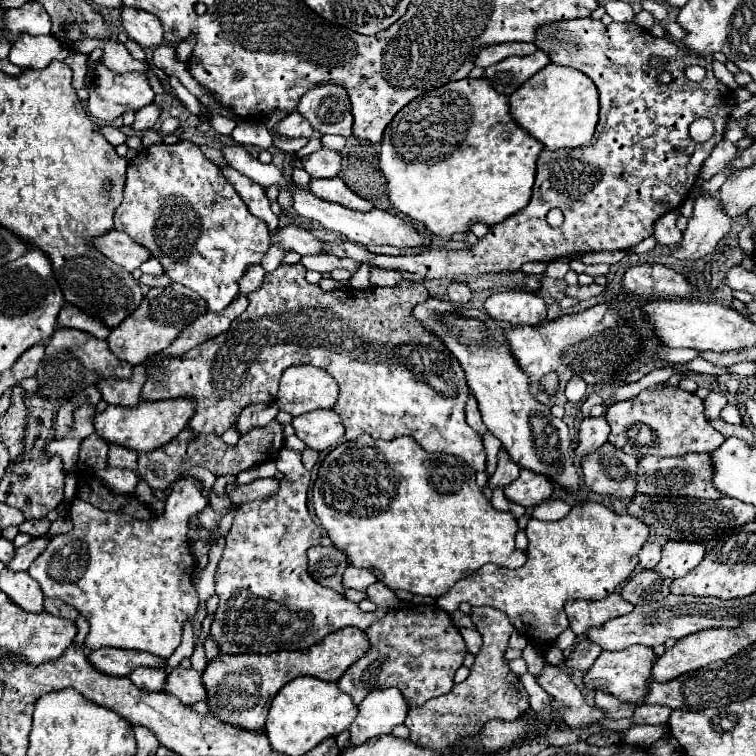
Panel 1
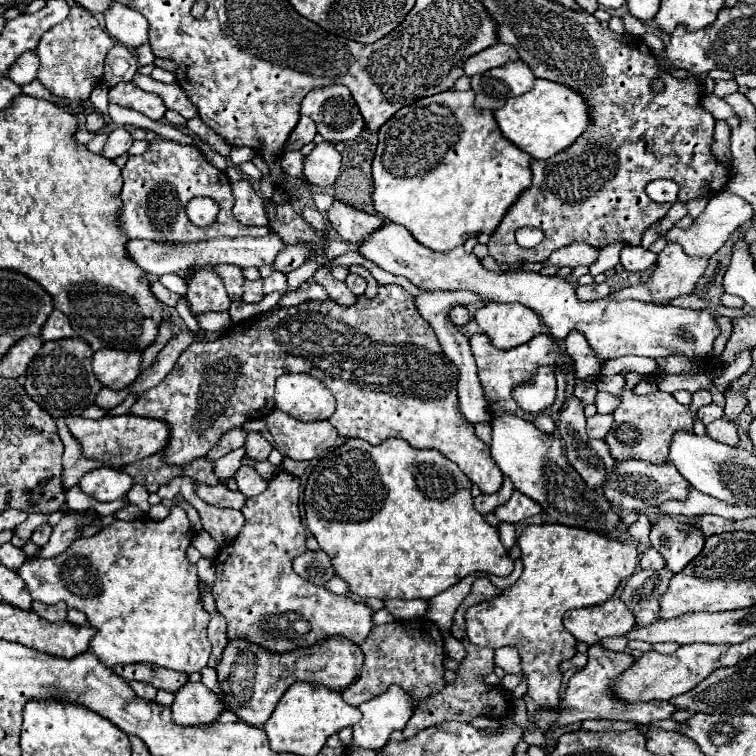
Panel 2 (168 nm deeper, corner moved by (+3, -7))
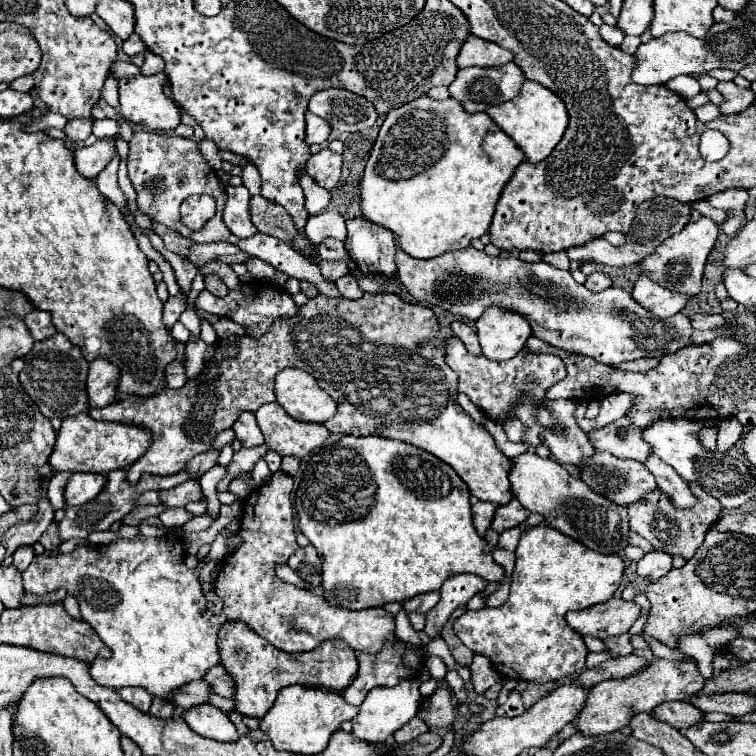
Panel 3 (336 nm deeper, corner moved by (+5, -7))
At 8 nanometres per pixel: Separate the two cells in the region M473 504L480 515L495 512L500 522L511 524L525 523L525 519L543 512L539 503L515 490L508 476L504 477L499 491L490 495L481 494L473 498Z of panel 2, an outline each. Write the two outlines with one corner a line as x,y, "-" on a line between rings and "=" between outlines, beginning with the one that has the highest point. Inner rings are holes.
505,476
502,488
500,488
499,491
490,495
481,494
479,497
473,498
475,511
483,516
488,513
496,512
497,507
500,507
500,505
510,500
514,490
514,484
512,484
508,476
=
514,490
510,500
497,507
495,515
500,522
518,524
519,522
525,523
525,519
542,512
543,509
539,503
520,494
520,491

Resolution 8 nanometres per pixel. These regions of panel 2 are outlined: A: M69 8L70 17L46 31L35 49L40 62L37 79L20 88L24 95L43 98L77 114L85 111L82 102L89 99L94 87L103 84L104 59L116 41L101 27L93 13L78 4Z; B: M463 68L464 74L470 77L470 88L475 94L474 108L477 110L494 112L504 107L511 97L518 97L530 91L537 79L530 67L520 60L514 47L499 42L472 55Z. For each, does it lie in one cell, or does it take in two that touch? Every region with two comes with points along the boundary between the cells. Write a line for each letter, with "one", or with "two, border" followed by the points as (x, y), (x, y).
A: two, border (37, 78), (46, 88), (63, 100), (62, 105)
B: two, border (518, 59), (478, 72), (470, 77)

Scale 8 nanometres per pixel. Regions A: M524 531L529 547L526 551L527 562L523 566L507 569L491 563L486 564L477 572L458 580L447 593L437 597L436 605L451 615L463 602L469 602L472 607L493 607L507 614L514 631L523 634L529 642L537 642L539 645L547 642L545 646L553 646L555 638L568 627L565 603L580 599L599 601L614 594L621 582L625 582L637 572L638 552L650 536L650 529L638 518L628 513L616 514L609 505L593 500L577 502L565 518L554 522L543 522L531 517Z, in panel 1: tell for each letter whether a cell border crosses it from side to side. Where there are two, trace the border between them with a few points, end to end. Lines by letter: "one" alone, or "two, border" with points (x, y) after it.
A: one

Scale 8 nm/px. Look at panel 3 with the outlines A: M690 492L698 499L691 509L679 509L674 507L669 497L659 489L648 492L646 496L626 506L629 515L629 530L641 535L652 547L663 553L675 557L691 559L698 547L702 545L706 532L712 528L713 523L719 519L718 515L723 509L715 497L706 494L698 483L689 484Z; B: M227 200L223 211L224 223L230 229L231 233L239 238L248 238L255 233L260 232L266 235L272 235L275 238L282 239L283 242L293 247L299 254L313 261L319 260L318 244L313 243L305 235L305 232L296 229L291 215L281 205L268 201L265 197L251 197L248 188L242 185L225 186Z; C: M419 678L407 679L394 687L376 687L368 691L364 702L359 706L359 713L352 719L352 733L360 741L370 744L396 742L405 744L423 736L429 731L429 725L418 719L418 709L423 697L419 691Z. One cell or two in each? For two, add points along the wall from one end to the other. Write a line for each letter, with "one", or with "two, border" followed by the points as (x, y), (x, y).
A: one
B: two, border (251, 197), (249, 199), (250, 219), (258, 231)
C: two, border (416, 716), (413, 716), (401, 726), (392, 735), (392, 740)

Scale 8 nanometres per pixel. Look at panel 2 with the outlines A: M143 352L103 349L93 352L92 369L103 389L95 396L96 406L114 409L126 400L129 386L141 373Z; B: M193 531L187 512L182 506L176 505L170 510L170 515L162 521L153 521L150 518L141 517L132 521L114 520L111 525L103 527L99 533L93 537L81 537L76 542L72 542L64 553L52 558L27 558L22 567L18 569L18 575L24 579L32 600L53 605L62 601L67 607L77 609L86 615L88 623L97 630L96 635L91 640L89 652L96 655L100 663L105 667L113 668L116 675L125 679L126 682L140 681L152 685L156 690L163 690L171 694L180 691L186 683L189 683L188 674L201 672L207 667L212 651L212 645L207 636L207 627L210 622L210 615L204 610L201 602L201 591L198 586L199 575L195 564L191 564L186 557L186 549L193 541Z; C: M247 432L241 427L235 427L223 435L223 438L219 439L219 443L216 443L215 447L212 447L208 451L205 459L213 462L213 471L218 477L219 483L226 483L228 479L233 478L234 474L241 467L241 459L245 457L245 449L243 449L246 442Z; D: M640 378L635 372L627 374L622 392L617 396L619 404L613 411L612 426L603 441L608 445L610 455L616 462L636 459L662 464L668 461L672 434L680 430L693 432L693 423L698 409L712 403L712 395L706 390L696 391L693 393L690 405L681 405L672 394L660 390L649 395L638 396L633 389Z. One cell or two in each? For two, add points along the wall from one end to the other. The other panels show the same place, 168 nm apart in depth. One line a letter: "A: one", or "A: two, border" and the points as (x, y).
A: two, border (103, 387), (107, 386), (114, 390), (128, 388)
B: two, border (113, 668), (117, 665), (148, 662), (165, 668), (181, 670), (187, 674)
C: two, border (242, 448), (239, 447), (231, 450), (213, 462)
D: one

